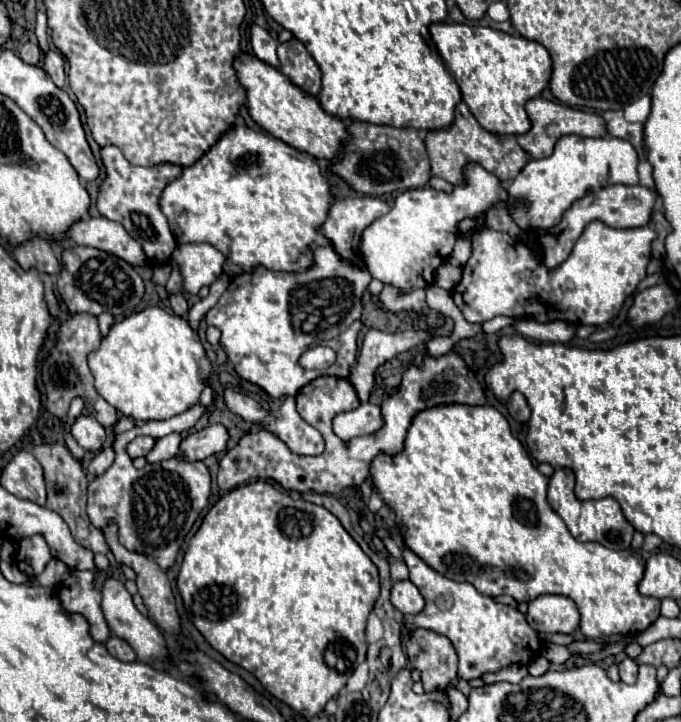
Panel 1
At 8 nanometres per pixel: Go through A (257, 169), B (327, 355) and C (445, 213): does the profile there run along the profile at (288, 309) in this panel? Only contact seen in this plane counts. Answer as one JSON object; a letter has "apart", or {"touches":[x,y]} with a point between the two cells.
{"A":{"touches":[283,271]},"B":{"touches":[318,369]},"C":{"touches":[368,270]}}

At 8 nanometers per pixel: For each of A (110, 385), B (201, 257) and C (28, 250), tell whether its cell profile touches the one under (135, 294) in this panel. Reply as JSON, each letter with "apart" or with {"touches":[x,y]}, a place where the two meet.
{"A":{"touches":[126,316]},"B":"apart","C":{"touches":[60,269]}}

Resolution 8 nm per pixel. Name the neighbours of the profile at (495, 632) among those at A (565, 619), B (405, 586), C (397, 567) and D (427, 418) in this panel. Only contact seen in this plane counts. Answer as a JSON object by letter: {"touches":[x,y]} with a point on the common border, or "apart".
{"A":{"touches":[530,625]},"B":{"touches":[420,595]},"C":{"touches":[406,567]},"D":{"touches":[445,575]}}

